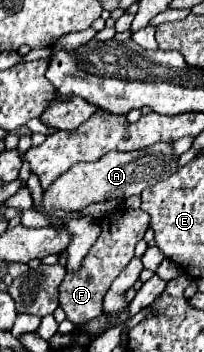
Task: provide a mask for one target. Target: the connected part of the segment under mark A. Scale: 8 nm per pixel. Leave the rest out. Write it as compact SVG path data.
M156 143L154 147L144 147L128 153L106 153L102 159L94 163L78 163L70 171L66 171L60 179L56 179L48 191L44 191L42 211L54 215L56 209L64 211L82 211L84 207L108 199L126 199L130 195L138 195L146 187L168 179L178 171L178 155L174 155L172 143Z

